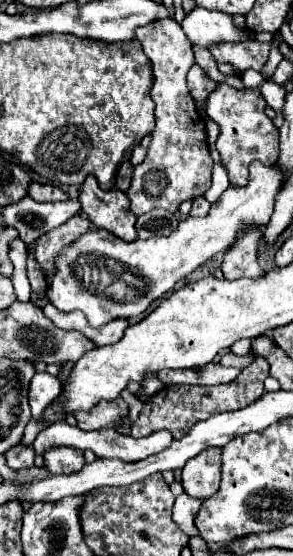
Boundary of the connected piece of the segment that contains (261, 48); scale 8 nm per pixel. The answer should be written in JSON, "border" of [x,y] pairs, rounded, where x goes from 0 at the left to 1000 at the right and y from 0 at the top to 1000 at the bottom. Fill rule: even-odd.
{"border":[[[874,72],[823,74],[823,77],[761,77],[727,81],[713,92],[741,113],[795,113],[795,121],[829,131],[843,124],[891,128],[911,110],[911,92],[922,92],[925,77]]]}

